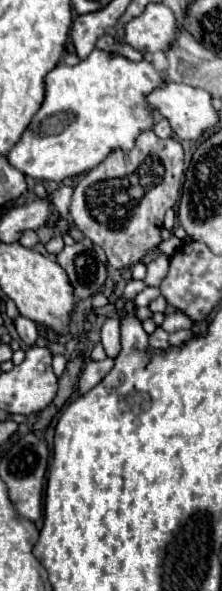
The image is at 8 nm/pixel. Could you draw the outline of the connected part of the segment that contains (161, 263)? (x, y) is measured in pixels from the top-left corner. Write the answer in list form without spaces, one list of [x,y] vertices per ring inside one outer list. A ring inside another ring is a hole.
[[[158,255],[154,261],[150,261],[146,267],[148,267],[148,273],[144,277],[144,283],[148,287],[158,287],[162,283],[162,279],[166,277],[168,273],[168,257],[166,255]]]

